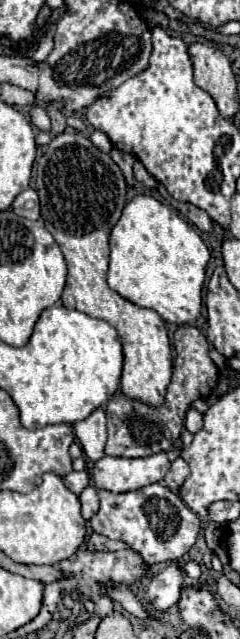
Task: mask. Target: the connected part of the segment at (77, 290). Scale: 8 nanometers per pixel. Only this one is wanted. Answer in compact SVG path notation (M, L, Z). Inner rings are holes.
M79 132L53 136L37 162L37 194L45 228L57 240L67 262L67 286L63 306L85 312L109 322L123 342L123 378L121 392L147 404L163 404L165 388L171 382L171 346L165 322L155 310L135 306L107 286L105 270L109 268L109 234L125 208L125 176L111 160L111 154L93 146Z

